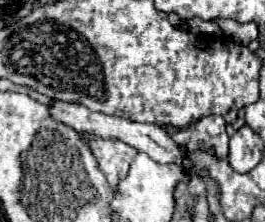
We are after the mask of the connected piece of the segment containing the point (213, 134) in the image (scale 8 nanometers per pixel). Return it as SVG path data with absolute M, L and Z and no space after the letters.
M221 115L203 117L197 121L197 125L173 133L173 141L185 151L213 147L217 157L227 157L229 137L225 133L225 119Z

